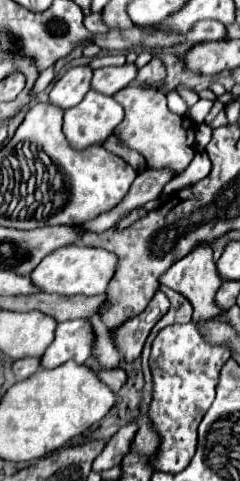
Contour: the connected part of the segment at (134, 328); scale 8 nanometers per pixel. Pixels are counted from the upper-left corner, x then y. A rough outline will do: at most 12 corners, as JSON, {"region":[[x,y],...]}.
{"region":[[154,294],[144,312],[112,332],[122,360],[140,358],[150,330],[168,312],[168,296]]}

